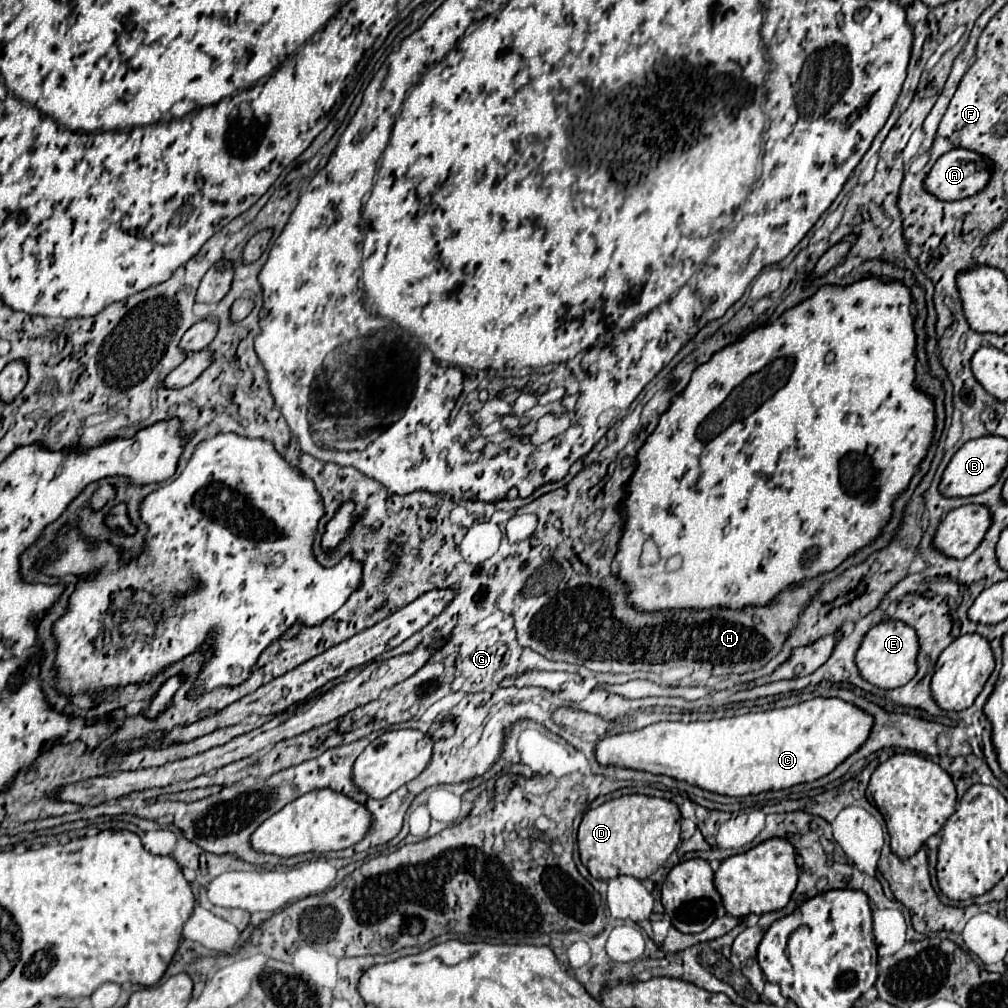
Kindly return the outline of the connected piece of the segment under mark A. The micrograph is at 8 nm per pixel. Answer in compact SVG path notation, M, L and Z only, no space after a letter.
M968 149L944 153L924 179L924 189L940 201L956 201L982 191L990 181L990 167Z

